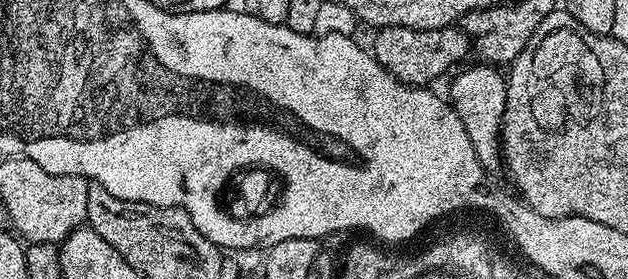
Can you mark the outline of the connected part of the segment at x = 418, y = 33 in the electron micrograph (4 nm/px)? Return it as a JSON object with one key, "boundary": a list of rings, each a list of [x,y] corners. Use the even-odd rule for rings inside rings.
{"boundary":[[[455,25],[444,29],[410,29],[409,27],[385,27],[374,34],[375,42],[369,45],[377,63],[385,67],[398,81],[412,87],[427,87],[434,77],[450,74],[469,53],[469,41]]]}

